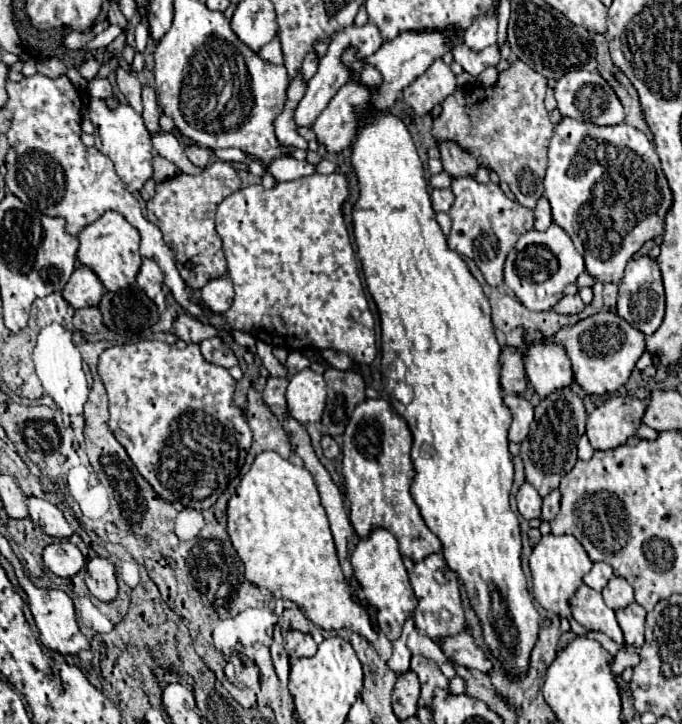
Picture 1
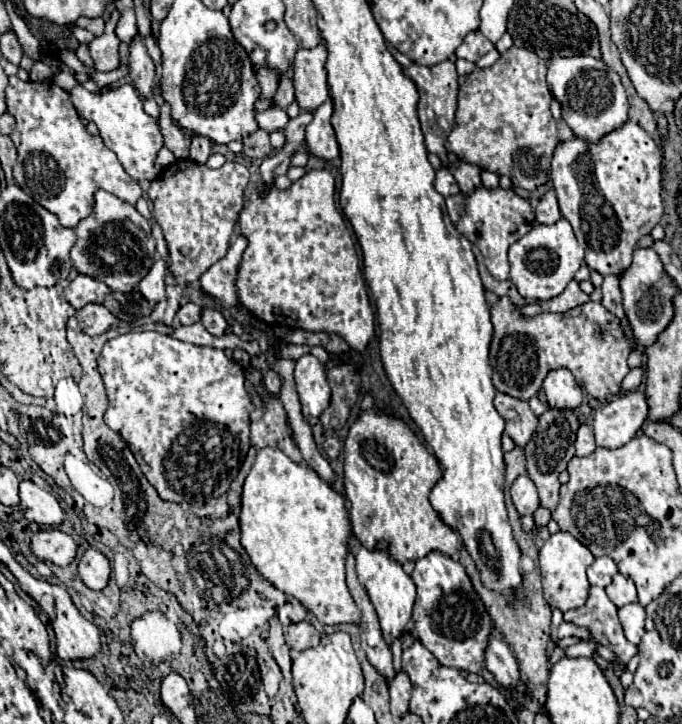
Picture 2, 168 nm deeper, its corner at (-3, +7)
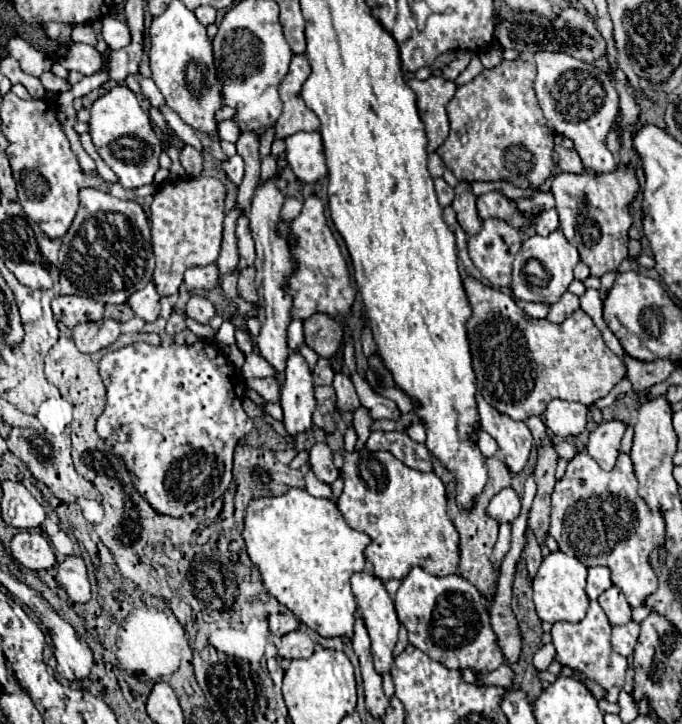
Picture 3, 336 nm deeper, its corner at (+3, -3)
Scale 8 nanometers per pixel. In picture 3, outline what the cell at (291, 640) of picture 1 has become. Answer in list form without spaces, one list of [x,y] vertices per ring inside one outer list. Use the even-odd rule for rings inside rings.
[[[300,630],[284,634],[280,640],[280,648],[278,648],[278,654],[286,660],[310,658],[312,652],[314,652],[314,642],[310,640],[308,634],[304,634]]]

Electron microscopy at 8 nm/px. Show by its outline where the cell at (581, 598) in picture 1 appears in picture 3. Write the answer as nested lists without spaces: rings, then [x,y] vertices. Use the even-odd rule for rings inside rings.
[[[596,600],[590,602],[590,608],[586,612],[586,618],[572,624],[572,622],[556,622],[552,626],[552,644],[556,646],[556,660],[560,660],[564,666],[570,666],[578,672],[584,672],[588,678],[596,680],[606,692],[608,702],[618,700],[618,692],[624,684],[624,674],[628,668],[628,662],[624,656],[616,654],[610,646],[610,622],[600,608]]]

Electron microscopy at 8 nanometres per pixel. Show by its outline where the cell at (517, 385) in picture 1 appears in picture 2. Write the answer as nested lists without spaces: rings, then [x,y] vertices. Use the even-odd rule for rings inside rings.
[[[498,296],[498,300],[490,304],[490,320],[494,326],[490,364],[494,370],[492,382],[498,392],[530,400],[540,394],[546,374],[556,368],[568,368],[578,386],[598,400],[620,392],[620,384],[628,374],[626,360],[632,346],[626,342],[620,322],[602,304],[586,302],[564,314],[542,312],[528,318],[518,312],[508,296]],[[530,340],[536,342],[536,352],[530,350]]]

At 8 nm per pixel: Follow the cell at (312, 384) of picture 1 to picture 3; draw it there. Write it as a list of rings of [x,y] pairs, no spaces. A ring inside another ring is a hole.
[[[292,352],[286,360],[286,382],[280,390],[280,404],[284,410],[284,426],[286,426],[288,434],[296,436],[296,434],[300,434],[312,426],[312,414],[316,410],[312,372],[310,372],[306,360],[298,352]]]

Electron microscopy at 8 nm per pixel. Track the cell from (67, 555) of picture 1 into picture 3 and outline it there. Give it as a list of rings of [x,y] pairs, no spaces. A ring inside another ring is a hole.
[[[36,530],[18,532],[12,538],[12,556],[30,570],[48,570],[56,566],[56,554],[52,544]]]

